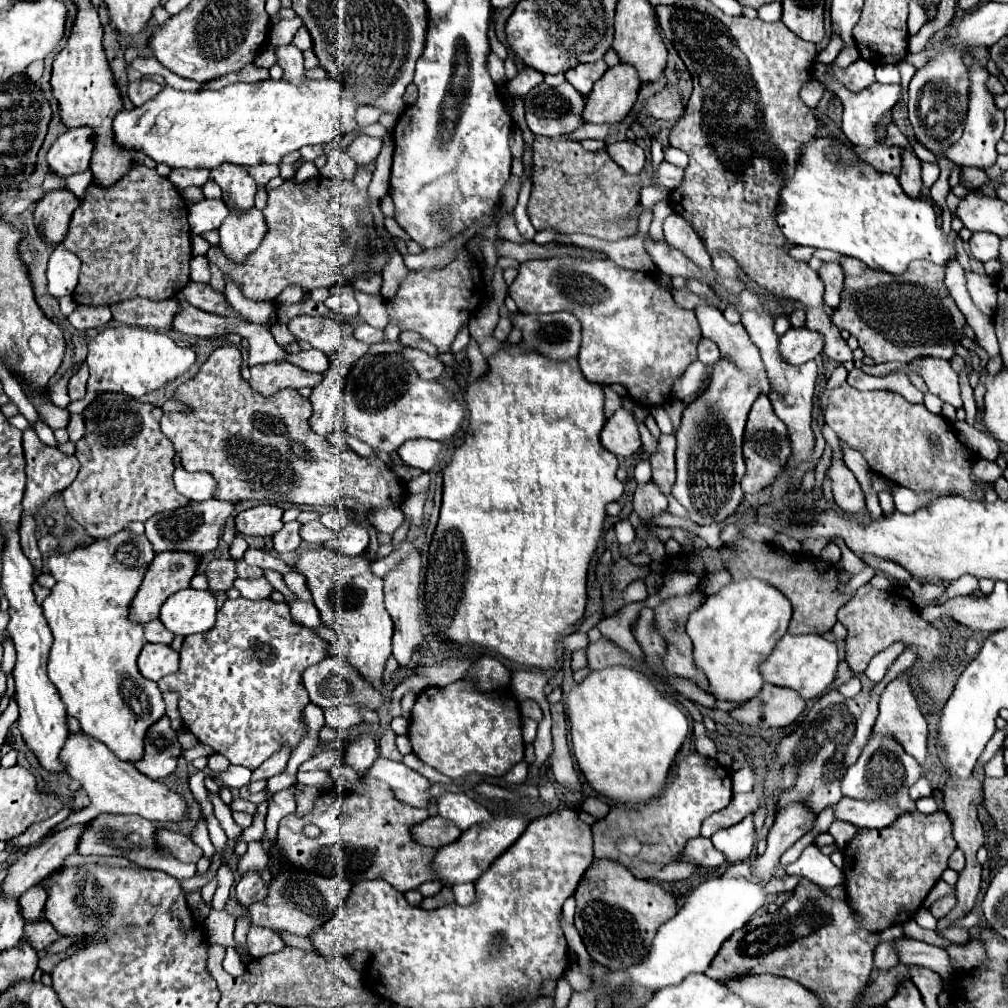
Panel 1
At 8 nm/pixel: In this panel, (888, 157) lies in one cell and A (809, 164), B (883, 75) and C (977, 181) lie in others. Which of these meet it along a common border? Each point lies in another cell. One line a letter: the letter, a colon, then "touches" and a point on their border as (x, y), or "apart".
A: touches (870, 165)
B: apart
C: apart

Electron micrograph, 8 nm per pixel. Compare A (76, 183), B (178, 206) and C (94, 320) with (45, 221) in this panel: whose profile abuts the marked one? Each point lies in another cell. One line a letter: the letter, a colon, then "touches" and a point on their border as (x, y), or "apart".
A: touches (73, 194)
B: touches (70, 221)
C: apart

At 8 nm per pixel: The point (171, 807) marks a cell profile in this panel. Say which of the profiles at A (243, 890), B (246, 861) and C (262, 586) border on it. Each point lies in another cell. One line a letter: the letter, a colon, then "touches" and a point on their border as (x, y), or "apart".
A: apart
B: apart
C: apart

